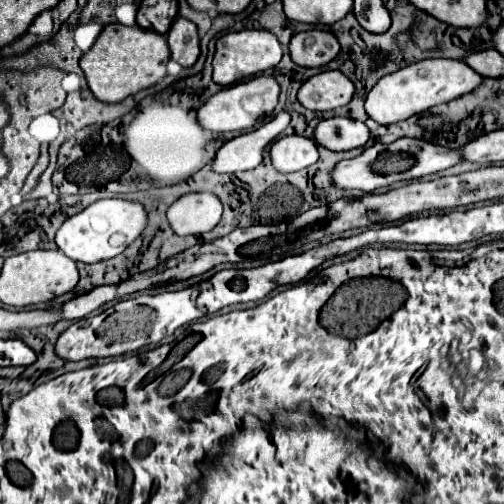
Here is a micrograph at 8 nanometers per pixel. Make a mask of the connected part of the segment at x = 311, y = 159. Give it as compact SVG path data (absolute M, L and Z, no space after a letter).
M288 135L278 139L272 149L272 163L282 173L294 173L306 169L318 161L318 145L310 137Z

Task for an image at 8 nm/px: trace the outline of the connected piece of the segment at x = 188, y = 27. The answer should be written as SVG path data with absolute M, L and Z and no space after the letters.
M176 17L168 31L170 59L178 61L182 67L192 67L200 55L200 39L196 25L184 17Z

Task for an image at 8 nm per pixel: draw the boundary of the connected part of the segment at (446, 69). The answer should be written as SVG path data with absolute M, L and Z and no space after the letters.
M424 59L418 63L412 63L400 71L384 75L368 93L366 97L366 113L380 125L390 125L396 121L404 121L412 115L426 113L430 107L448 103L452 99L462 97L464 93L470 93L476 89L484 77L480 77L472 67L468 67L464 61L456 59Z

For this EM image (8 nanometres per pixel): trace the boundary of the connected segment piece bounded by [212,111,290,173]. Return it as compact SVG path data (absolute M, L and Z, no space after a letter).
M280 111L270 123L226 141L216 153L212 169L216 173L238 173L258 167L262 163L264 149L288 127L288 123L290 115Z

